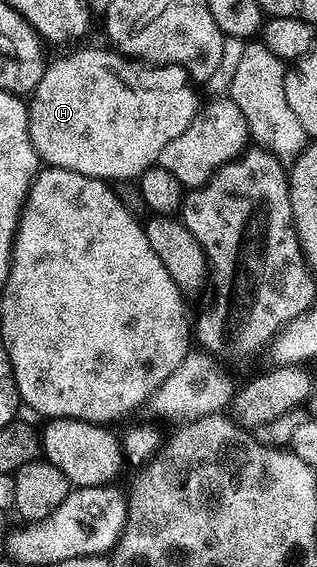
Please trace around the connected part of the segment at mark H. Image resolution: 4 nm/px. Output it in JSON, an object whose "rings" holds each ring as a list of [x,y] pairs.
{"rings":[[[89,47],[86,51],[73,51],[70,55],[55,60],[54,63],[52,60],[46,66],[39,85],[31,93],[31,98],[27,103],[29,109],[29,136],[33,141],[33,148],[37,151],[38,160],[42,164],[58,167],[59,169],[71,169],[75,173],[83,173],[87,177],[95,177],[106,181],[133,181],[142,175],[148,167],[154,166],[160,160],[163,145],[167,145],[167,141],[179,137],[179,133],[183,133],[183,129],[187,129],[187,125],[191,125],[193,118],[202,109],[203,103],[197,100],[197,91],[193,88],[196,86],[191,82],[189,74],[182,67],[161,65],[156,69],[146,69],[116,50],[108,50],[100,51],[97,47]]]}

